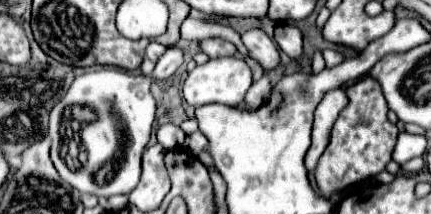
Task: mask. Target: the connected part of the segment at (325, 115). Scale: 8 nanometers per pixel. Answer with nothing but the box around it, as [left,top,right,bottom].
[306,88,346,172]

